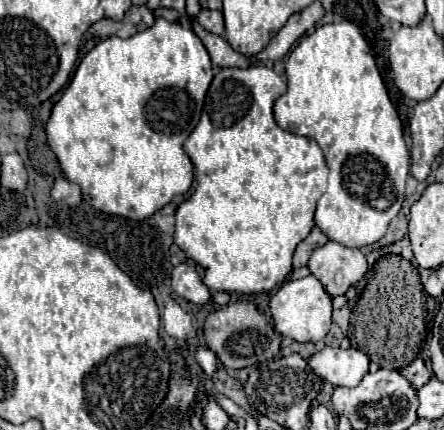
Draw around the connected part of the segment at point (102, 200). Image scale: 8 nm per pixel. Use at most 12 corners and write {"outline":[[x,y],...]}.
{"outline":[[161,17],[87,52],[45,128],[105,214],[187,194],[211,80]]}

